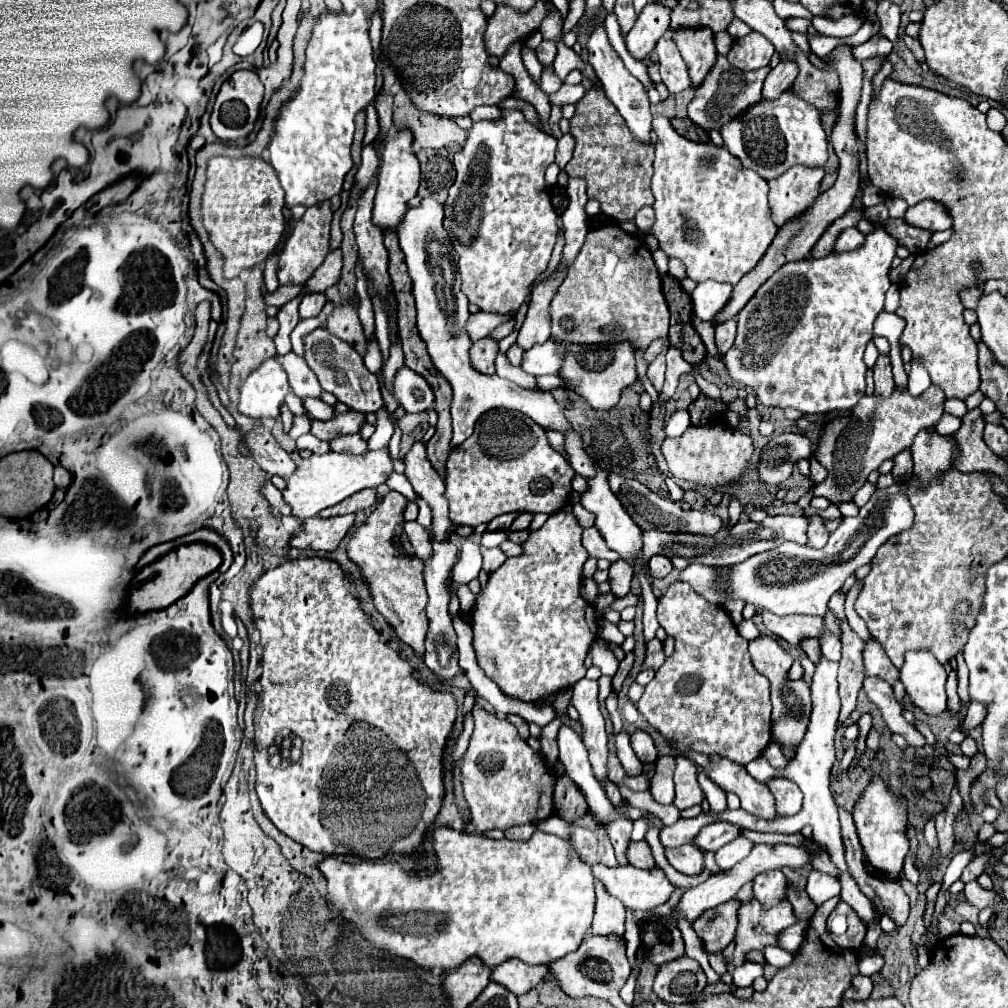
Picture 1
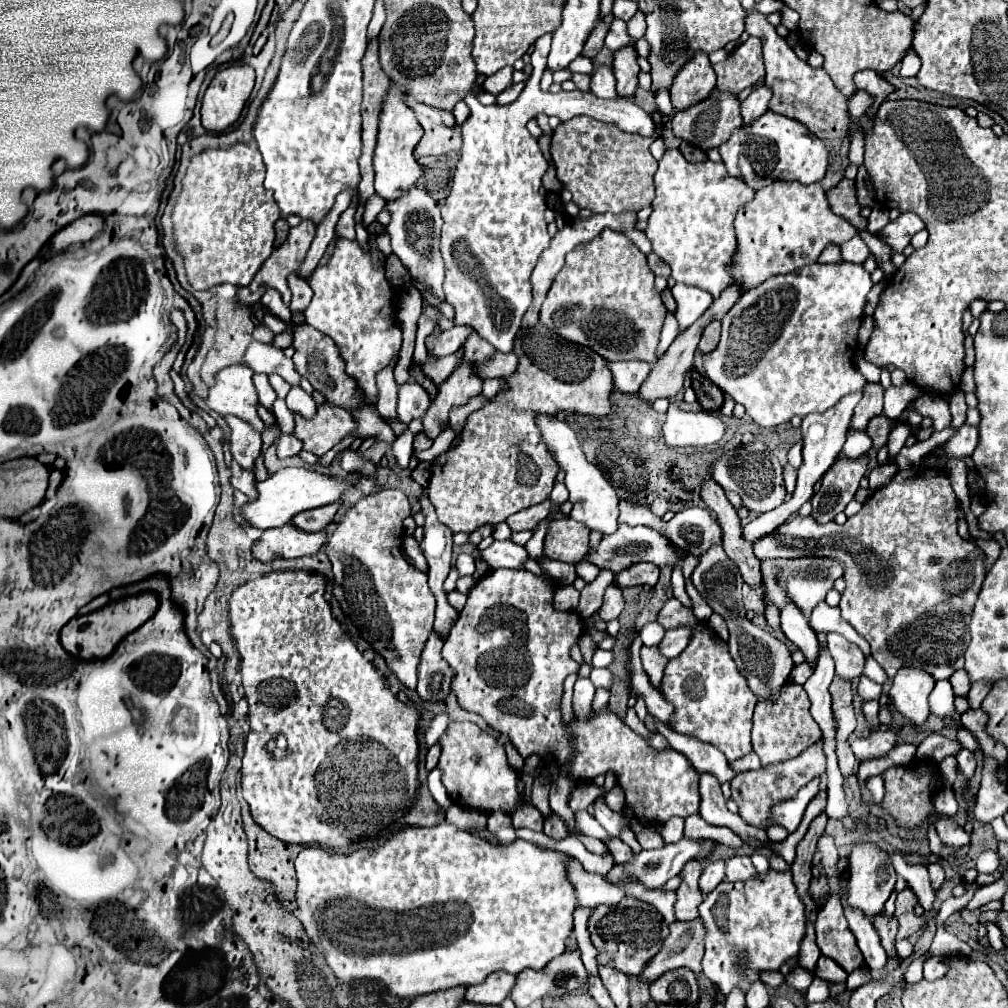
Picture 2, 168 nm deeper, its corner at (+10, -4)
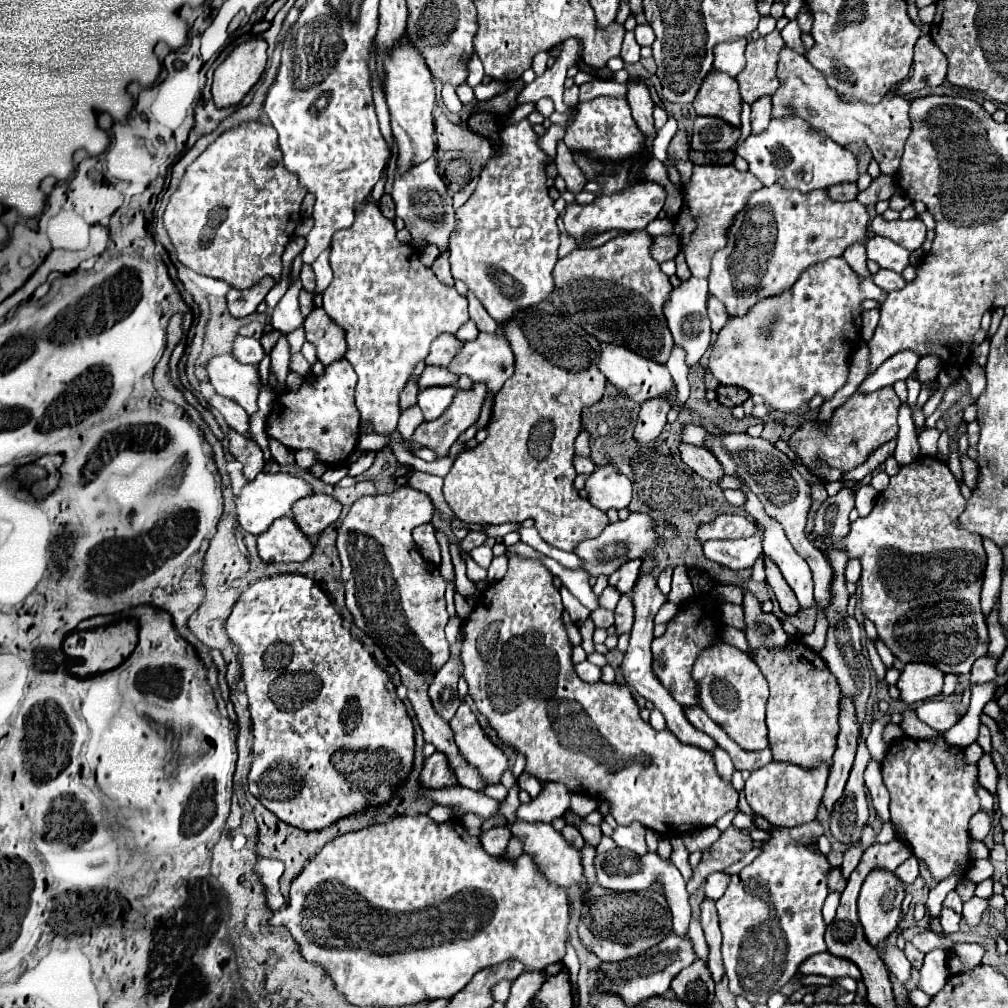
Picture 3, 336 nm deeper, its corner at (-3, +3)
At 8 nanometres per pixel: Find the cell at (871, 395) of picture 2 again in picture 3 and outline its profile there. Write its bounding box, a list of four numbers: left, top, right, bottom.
[789,386,901,470]

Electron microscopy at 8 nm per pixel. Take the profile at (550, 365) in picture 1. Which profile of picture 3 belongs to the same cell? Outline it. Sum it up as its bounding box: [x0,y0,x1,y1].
[447,332,513,392]

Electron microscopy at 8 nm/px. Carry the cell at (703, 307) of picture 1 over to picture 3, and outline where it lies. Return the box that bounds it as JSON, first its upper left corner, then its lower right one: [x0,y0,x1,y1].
[665,276,711,366]

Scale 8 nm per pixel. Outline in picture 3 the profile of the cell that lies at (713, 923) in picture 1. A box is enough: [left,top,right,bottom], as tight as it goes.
[599,934,695,1006]

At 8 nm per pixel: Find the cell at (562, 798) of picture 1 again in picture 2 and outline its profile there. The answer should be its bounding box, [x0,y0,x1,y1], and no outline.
[544,813,568,841]

